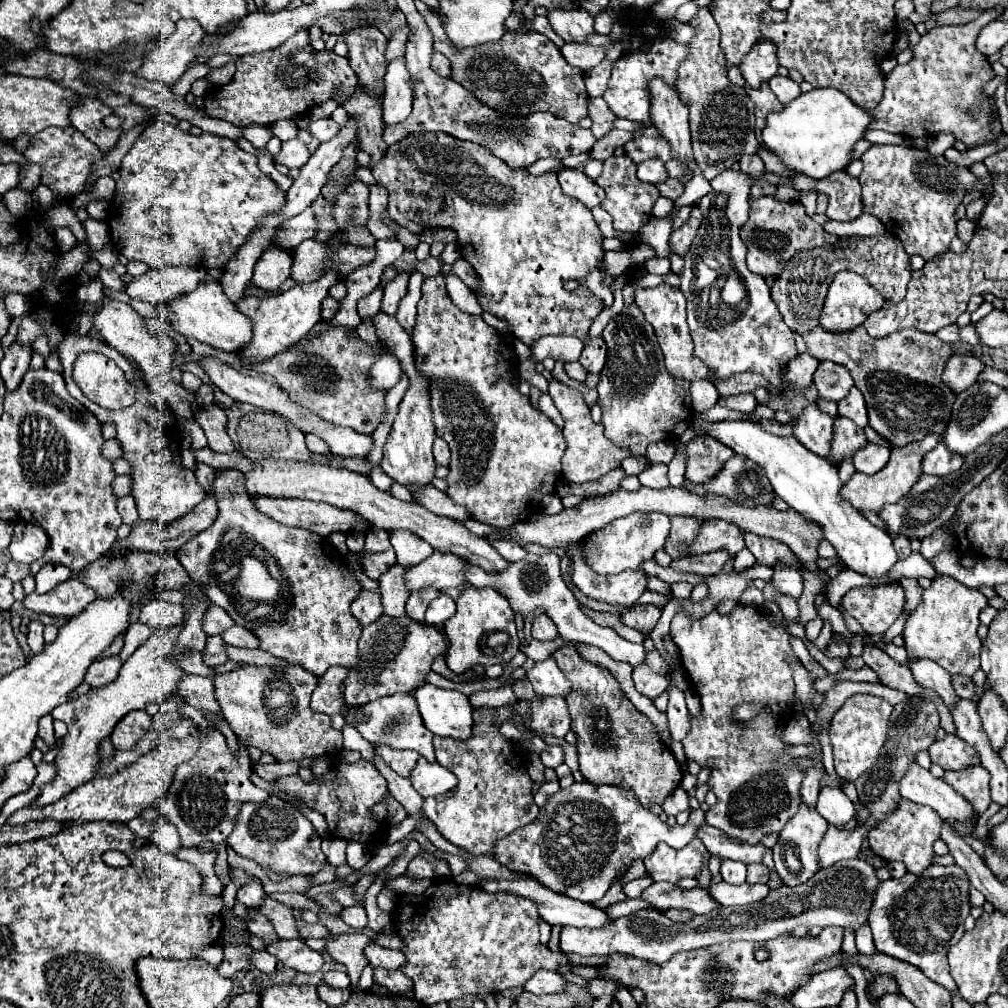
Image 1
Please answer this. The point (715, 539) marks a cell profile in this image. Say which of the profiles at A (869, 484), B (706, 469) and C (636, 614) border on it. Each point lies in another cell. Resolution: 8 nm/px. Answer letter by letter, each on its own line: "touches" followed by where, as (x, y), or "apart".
A: apart
B: apart
C: apart

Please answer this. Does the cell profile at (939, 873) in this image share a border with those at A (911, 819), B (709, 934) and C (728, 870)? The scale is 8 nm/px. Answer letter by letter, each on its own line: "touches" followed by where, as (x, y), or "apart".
A: touches (921, 871)
B: touches (872, 902)
C: apart

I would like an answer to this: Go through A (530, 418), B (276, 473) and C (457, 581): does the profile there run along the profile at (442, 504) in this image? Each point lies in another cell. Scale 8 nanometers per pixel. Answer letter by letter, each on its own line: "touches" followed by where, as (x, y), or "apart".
A: touches (459, 505)
B: touches (438, 515)
C: apart

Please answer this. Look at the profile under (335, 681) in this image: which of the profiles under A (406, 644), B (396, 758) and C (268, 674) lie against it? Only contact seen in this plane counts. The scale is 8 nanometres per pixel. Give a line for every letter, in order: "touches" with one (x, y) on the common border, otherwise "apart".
A: touches (342, 687)
B: apart
C: touches (310, 698)

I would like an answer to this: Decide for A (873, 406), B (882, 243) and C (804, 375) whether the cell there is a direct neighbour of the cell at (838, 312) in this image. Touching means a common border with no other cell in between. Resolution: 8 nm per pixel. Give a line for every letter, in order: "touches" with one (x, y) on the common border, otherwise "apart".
A: touches (839, 331)
B: touches (856, 273)
C: apart

